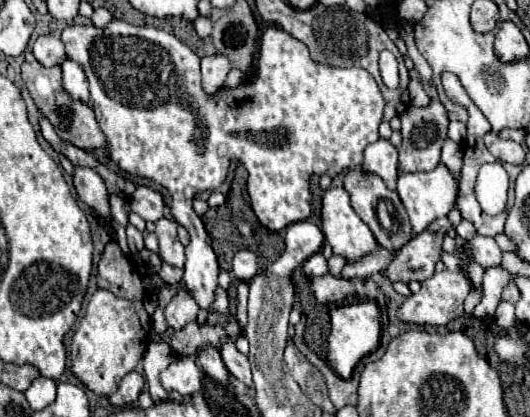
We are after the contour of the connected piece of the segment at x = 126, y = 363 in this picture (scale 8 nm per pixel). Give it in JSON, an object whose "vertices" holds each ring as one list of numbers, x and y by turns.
{"vertices":[[97,289,89,303,79,327,71,339,71,373,95,395,109,397,117,391,121,379,135,369,137,361,151,341,151,317,143,301,117,297,107,289]]}

